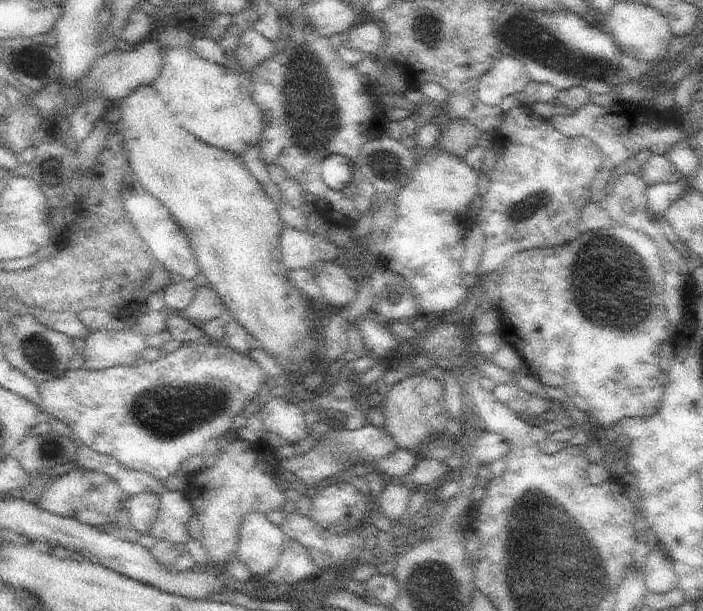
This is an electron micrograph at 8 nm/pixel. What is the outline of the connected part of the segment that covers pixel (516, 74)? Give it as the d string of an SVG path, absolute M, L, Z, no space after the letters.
M504 55L477 84L477 97L481 106L497 107L510 94L524 94L530 80L525 64L510 55Z

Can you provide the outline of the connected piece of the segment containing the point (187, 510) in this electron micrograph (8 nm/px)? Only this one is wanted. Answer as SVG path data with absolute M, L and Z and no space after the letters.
M164 490L160 495L157 519L148 535L186 545L192 540L187 528L194 521L190 501L182 491Z

